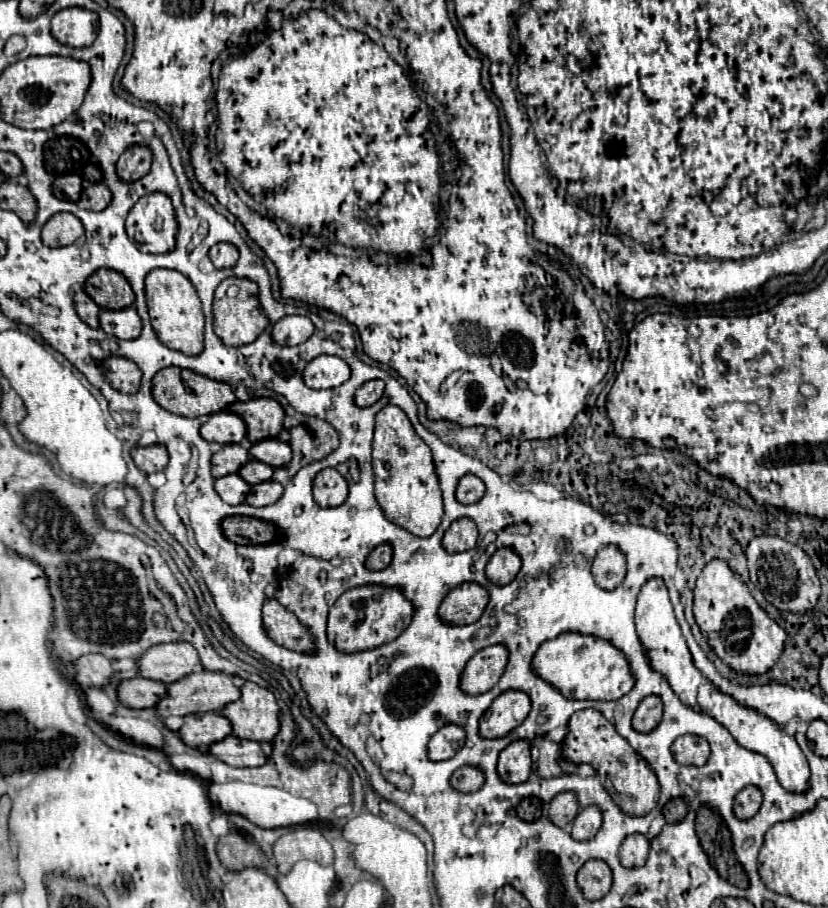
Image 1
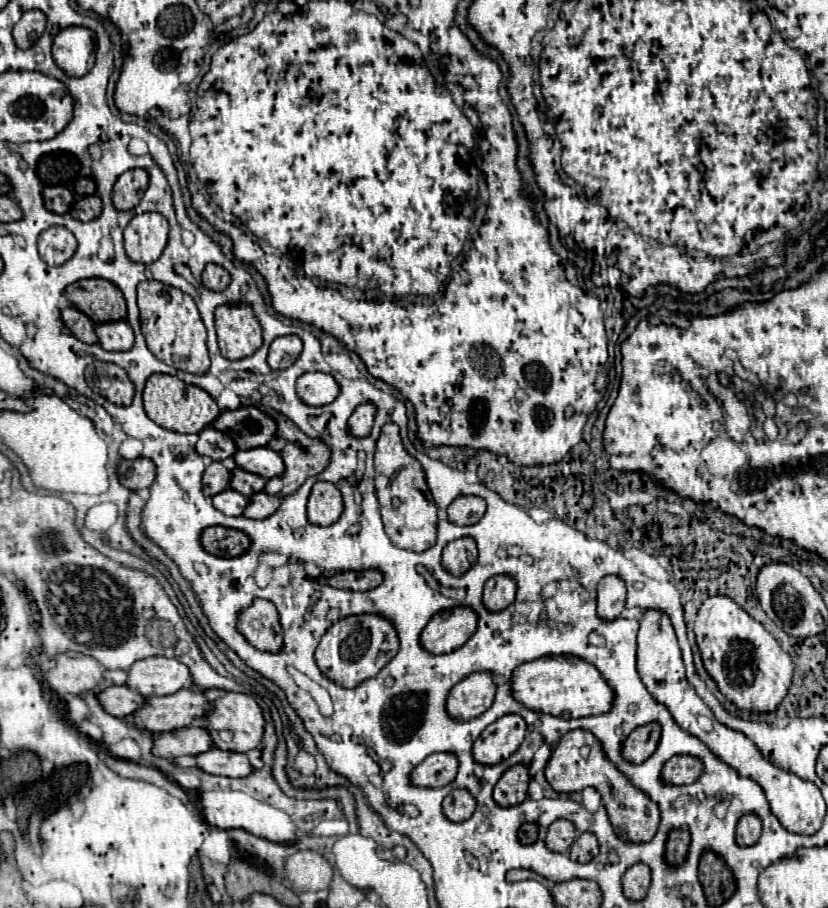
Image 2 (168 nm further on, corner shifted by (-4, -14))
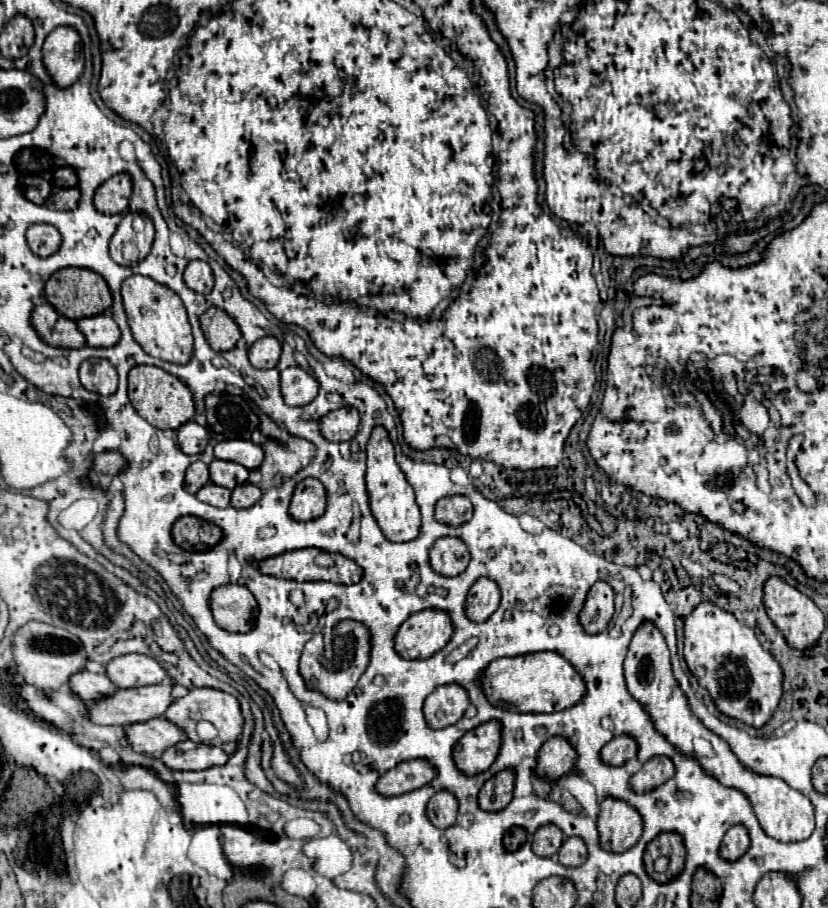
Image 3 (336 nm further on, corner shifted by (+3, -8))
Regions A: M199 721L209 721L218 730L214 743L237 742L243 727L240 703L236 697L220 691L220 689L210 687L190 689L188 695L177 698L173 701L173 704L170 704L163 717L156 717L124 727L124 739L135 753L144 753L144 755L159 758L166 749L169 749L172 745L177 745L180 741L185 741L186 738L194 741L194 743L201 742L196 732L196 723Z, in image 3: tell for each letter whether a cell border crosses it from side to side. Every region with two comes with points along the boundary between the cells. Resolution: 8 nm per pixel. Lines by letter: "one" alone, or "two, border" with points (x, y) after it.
A: two, border (163, 717), (172, 722), (187, 737)

